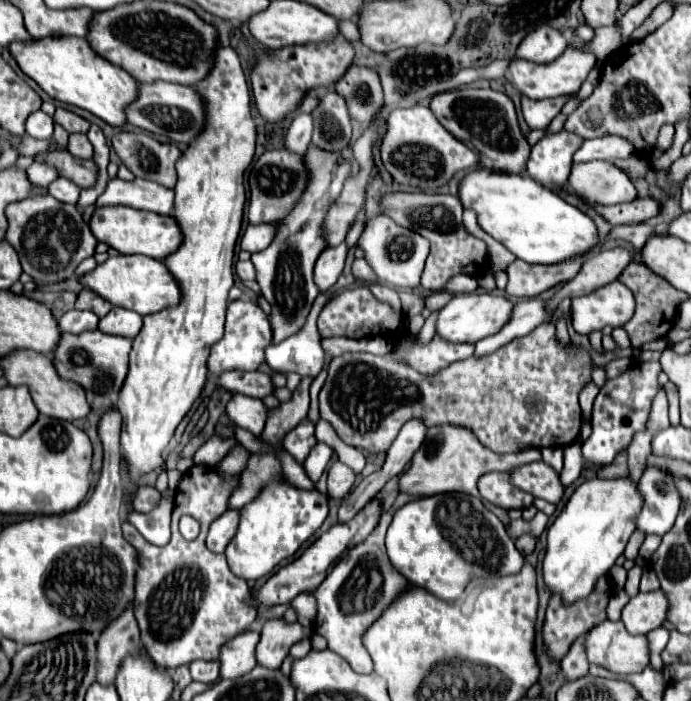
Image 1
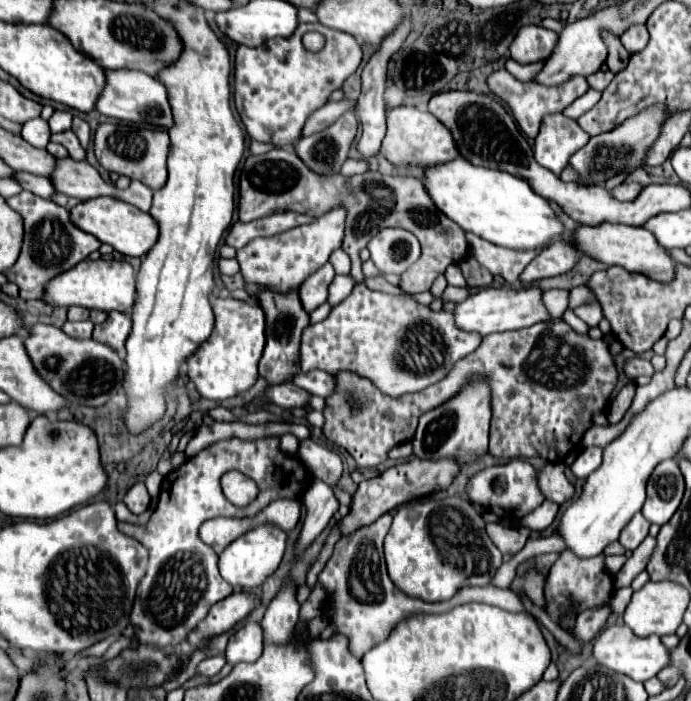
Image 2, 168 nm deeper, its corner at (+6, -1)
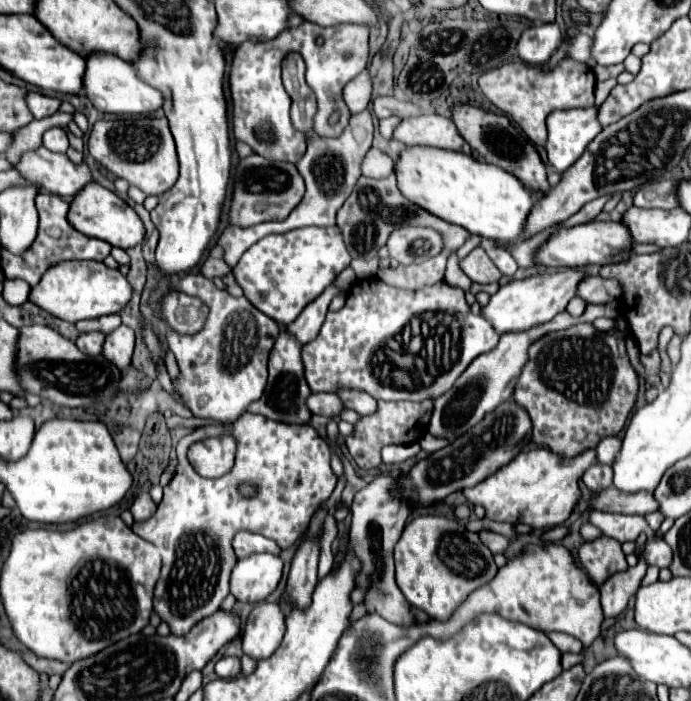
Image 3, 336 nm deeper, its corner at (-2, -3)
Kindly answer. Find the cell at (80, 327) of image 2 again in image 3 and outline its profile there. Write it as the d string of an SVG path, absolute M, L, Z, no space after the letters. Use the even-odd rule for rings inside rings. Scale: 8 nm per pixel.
M82 332L76 340L76 346L86 354L100 354L102 352L102 332Z

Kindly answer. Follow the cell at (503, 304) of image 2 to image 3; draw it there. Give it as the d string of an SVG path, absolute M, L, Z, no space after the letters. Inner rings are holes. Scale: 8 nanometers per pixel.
M566 270L554 274L536 274L522 280L510 280L504 284L486 306L482 306L482 316L494 326L498 334L506 332L526 332L538 324L550 322L556 314L566 310L566 304L574 298L574 288L586 274L582 270Z

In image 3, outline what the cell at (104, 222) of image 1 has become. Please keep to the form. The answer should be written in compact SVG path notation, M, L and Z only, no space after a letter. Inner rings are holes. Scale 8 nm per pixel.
M96 182L86 186L86 190L82 194L78 194L78 198L72 200L68 218L70 218L70 224L78 232L82 232L86 236L92 236L92 238L106 240L108 244L112 244L116 248L122 248L122 250L140 246L144 242L144 236L146 236L146 228L144 228L140 216L134 212L134 208L128 202L124 202L120 196L102 188Z

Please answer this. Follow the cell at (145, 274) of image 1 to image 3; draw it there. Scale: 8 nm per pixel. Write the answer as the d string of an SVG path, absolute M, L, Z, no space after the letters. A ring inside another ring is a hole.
M98 260L60 262L58 266L52 266L42 276L42 282L38 282L38 286L34 286L30 292L30 302L66 322L116 314L130 302L130 298L132 286L128 278L120 270L112 270Z

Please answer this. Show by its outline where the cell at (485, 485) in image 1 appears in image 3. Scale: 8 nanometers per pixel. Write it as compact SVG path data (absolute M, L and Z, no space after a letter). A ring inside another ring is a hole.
M534 448L530 452L520 452L486 480L478 482L472 488L466 488L464 496L472 504L482 504L486 508L486 516L496 522L522 522L532 528L552 528L562 524L574 510L580 498L578 480L582 476L582 470L586 470L586 466L592 466L594 462L594 450L580 454L578 458L558 458L558 454L546 448Z

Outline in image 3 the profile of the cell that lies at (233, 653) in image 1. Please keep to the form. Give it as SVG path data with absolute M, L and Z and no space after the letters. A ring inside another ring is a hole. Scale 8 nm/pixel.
M278 604L254 606L242 634L244 654L254 660L270 658L270 654L278 648L278 642L282 642L284 620L286 616Z

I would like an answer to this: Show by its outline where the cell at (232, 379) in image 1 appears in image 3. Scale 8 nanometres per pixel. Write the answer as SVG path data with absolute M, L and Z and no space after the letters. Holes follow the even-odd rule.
M310 394L308 400L306 400L306 406L312 414L320 414L320 416L326 416L326 418L332 418L332 416L338 416L340 410L342 410L342 402L336 394Z

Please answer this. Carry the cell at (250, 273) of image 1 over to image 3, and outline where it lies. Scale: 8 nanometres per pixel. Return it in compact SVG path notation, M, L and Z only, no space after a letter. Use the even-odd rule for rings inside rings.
M208 258L202 264L202 274L206 278L224 278L226 274L230 274L232 268L224 262L224 260L216 260L216 258Z

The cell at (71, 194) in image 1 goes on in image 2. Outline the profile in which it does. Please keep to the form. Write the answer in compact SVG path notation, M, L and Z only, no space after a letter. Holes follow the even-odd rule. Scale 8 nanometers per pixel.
M14 172L12 178L16 178L24 190L28 190L40 198L52 198L52 194L56 192L52 182L46 176L34 176L28 172Z

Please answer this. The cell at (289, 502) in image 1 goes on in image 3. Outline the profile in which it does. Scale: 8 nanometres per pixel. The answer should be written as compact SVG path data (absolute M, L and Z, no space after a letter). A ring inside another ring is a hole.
M250 554L240 558L230 576L230 592L240 602L266 600L282 578L284 562L274 554Z

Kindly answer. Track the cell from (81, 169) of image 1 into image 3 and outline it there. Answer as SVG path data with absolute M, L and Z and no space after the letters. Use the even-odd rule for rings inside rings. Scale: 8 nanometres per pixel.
M58 111L50 117L41 120L32 120L28 126L24 126L16 132L12 132L12 144L6 148L6 158L12 166L16 166L26 152L34 152L42 146L42 136L46 130L68 125L73 120L73 115Z

